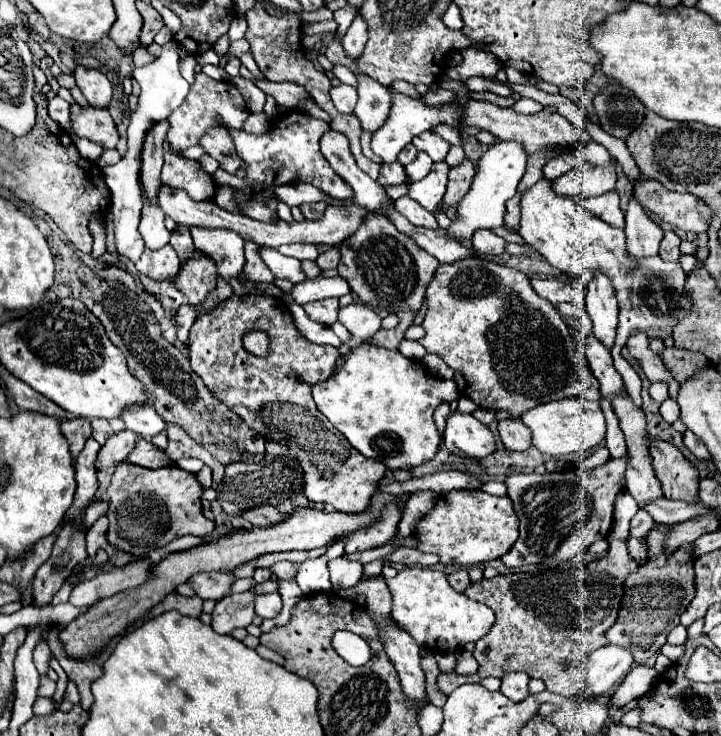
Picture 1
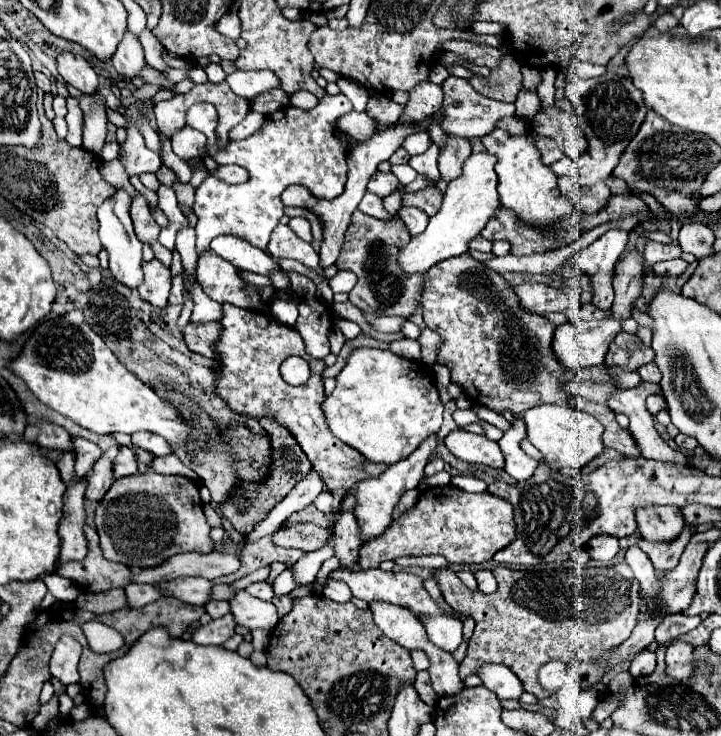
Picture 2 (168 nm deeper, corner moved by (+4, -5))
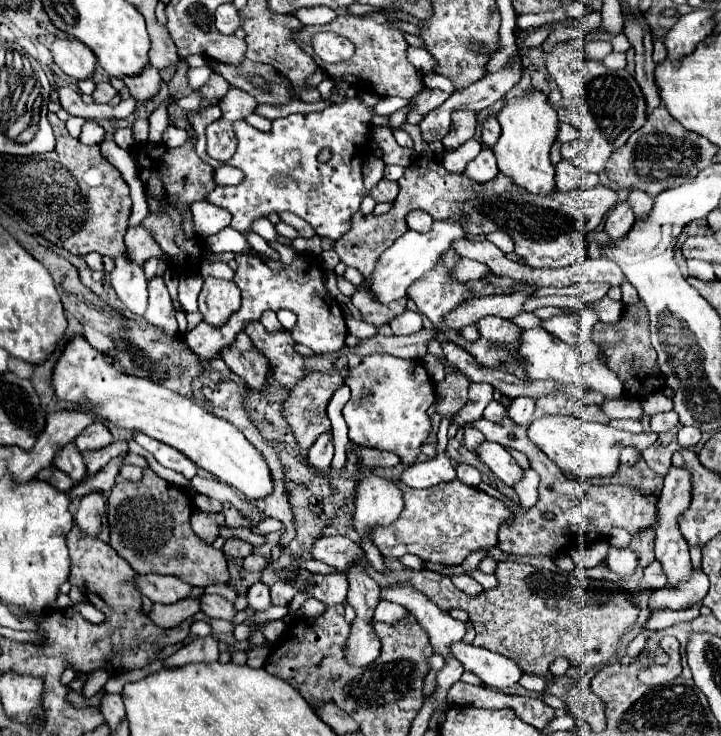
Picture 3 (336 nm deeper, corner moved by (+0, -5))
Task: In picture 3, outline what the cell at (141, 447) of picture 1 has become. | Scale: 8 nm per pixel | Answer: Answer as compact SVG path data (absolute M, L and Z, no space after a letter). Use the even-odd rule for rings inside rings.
M125 454L113 458L103 470L99 470L99 474L89 476L89 478L83 480L79 486L73 486L69 494L75 496L75 498L85 496L85 494L89 494L89 492L93 492L93 490L101 490L101 492L107 494L107 492L111 490L111 486L115 486L115 482L117 482L117 476L119 476L119 468L121 468L121 464L123 464L123 458L125 458Z

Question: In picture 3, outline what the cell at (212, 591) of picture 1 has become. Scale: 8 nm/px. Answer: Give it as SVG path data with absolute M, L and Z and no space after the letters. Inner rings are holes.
M145 574L145 576L137 576L137 586L141 594L145 594L151 602L159 602L159 604L173 604L181 598L187 598L193 592L193 586L177 576Z

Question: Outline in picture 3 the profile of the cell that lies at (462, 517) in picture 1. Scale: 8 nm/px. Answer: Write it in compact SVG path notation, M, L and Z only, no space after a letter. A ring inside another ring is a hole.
M451 480L447 484L437 484L425 490L415 490L401 484L405 508L397 522L387 528L375 528L371 532L375 546L389 560L401 558L403 554L415 554L423 562L437 562L445 566L461 564L471 552L491 550L499 538L501 524L509 524L513 520L513 512L497 498L489 494L465 486L459 480Z

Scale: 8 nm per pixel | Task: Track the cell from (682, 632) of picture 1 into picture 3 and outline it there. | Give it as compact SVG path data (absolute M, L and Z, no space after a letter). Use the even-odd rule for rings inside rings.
M695 604L693 608L689 608L689 610L681 610L681 612L667 612L667 610L663 610L663 612L657 612L657 614L653 614L649 620L647 620L647 624L645 624L645 628L647 630L663 630L663 628L667 628L667 626L671 626L671 624L675 624L675 622L691 622L691 620L695 620L699 616L699 606Z

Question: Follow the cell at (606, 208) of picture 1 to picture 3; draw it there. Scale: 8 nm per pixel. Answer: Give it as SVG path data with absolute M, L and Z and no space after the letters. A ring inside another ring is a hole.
M561 160L557 166L557 186L561 192L571 192L571 190L579 190L579 188L593 188L595 186L595 174L587 174L581 168L569 164L567 160Z

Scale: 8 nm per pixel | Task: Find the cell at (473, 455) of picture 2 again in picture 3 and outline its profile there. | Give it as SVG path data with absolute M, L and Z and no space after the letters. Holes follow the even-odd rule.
M481 442L475 448L475 454L479 456L479 460L483 464L487 464L491 468L491 472L501 478L507 486L515 486L517 478L521 478L521 468L519 464L513 460L513 456L507 452L505 446L497 444L497 442Z

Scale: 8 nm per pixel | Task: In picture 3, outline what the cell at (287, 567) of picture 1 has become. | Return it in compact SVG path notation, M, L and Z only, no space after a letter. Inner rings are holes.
M211 584L211 586L205 588L205 594L219 594L223 598L229 598L231 602L235 602L239 592L237 592L237 588L233 584Z

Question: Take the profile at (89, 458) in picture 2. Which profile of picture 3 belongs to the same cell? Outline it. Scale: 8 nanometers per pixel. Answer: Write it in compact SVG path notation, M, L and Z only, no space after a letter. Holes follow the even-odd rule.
M93 422L91 426L87 426L77 438L75 444L79 448L79 452L87 452L87 450L99 450L103 446L109 446L113 442L107 426L103 422Z

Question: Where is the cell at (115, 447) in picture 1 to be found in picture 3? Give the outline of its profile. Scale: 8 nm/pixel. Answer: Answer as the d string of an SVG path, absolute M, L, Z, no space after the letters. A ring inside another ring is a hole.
M89 492L87 496L81 498L77 514L75 514L75 522L77 526L89 534L89 536L97 536L101 530L101 518L105 514L105 496L103 492Z

